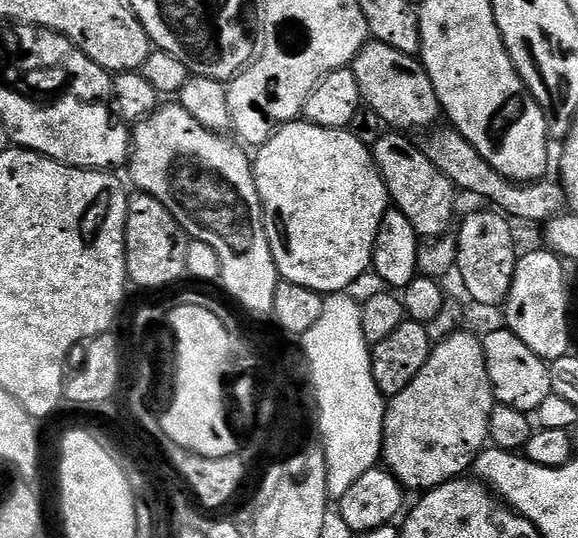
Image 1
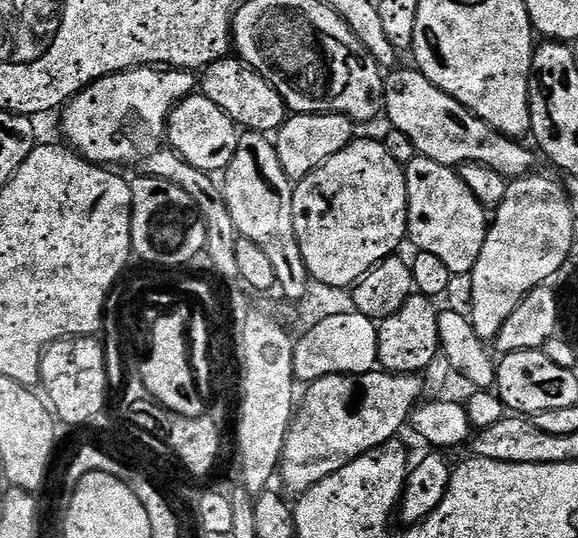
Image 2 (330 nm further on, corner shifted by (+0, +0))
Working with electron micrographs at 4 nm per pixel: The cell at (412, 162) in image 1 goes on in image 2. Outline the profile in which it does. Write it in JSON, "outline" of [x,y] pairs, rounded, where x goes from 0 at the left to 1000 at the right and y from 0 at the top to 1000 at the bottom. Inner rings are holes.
{"outline":[[[735,290],[720,292],[699,314],[702,331],[702,361],[706,362],[706,435],[704,444],[715,446],[725,467],[737,472],[751,472],[765,480],[765,487],[782,504],[785,513],[792,509],[815,509],[820,502],[820,487],[827,487],[827,472],[834,472],[834,450],[841,450],[846,396],[827,368],[806,346],[806,338],[796,329],[787,310],[760,305]]]}

